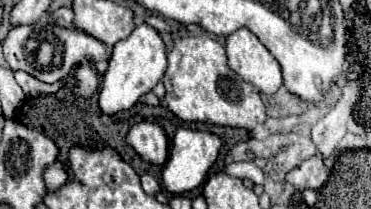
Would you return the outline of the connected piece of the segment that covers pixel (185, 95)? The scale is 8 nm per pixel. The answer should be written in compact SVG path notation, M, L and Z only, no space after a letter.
M208 34L176 40L174 50L168 54L168 70L162 82L166 86L166 106L184 122L210 122L252 130L266 120L260 92L228 68L224 46Z

